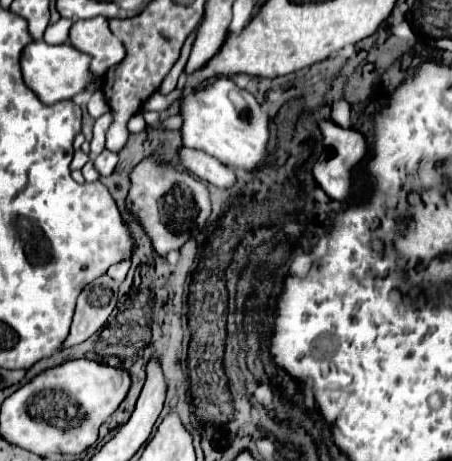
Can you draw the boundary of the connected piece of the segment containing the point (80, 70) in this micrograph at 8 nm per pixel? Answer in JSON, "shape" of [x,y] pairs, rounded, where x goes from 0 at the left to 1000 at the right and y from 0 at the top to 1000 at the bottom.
{"shape":[[[93,87],[62,95],[49,113],[49,165],[58,187],[97,221],[124,226],[137,217],[159,217],[168,204],[195,195],[195,187],[226,191],[226,165],[199,152],[204,126],[155,95],[102,95]]]}

